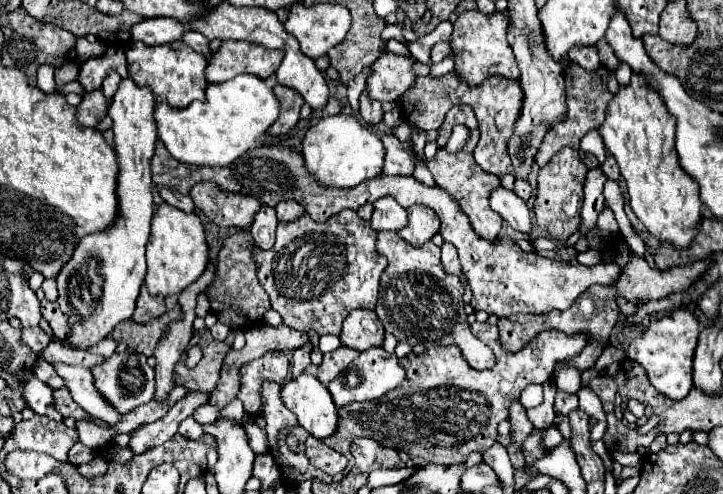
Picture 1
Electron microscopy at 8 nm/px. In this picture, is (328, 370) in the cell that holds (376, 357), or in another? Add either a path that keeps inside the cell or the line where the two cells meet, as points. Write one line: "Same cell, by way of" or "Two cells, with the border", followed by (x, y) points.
Two cells, with the border (326, 385), (337, 379), (339, 374), (359, 357), (360, 353)

